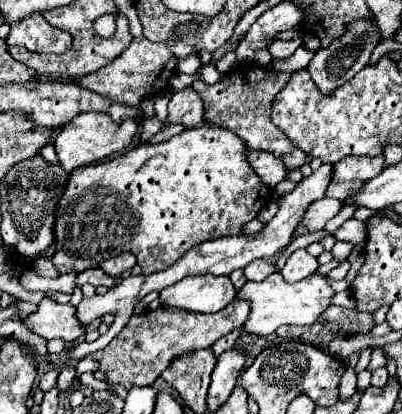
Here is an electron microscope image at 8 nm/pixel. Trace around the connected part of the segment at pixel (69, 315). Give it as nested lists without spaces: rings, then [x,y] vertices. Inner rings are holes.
[[[44,299],[38,303],[38,311],[32,313],[24,325],[34,331],[36,335],[42,335],[44,339],[60,337],[64,341],[76,341],[80,335],[86,333],[86,327],[78,323],[76,307],[70,303],[60,305],[52,299]]]

